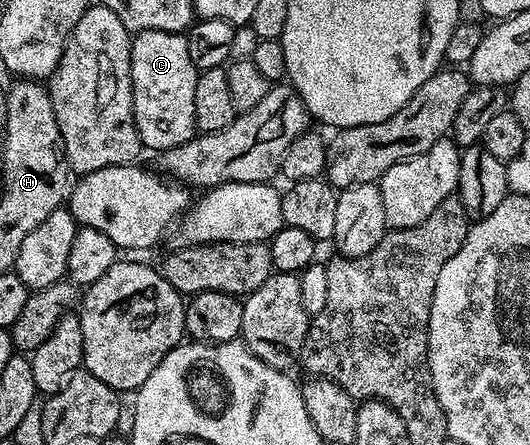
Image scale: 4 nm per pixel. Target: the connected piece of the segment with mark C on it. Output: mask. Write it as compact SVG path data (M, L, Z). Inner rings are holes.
M142 30L132 38L132 118L140 130L140 144L145 150L178 147L197 136L194 119L194 87L198 70L190 59L188 38L183 32Z

